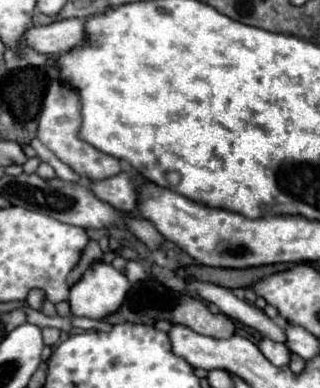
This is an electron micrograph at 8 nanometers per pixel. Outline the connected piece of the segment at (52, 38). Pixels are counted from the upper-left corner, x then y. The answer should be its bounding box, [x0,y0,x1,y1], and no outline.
[22,20,84,54]

